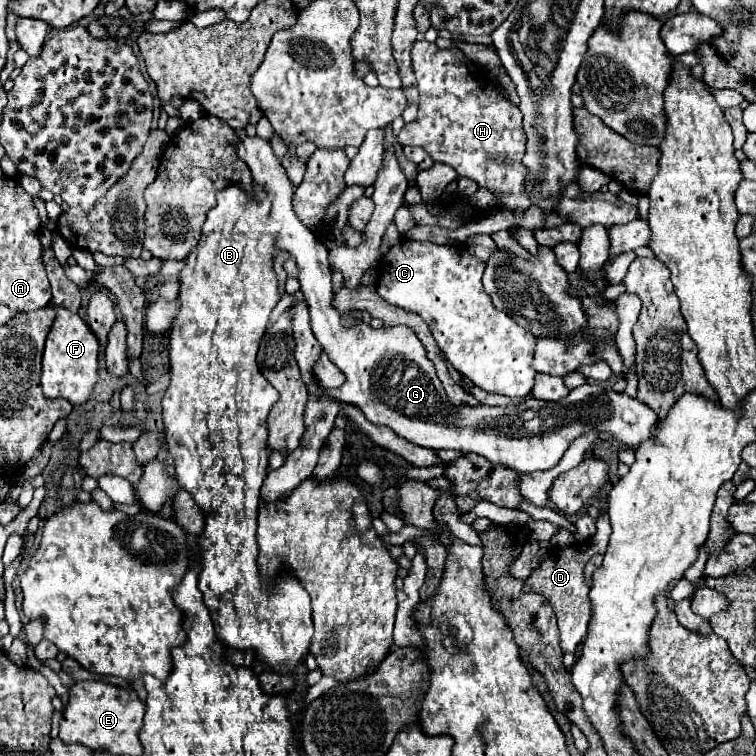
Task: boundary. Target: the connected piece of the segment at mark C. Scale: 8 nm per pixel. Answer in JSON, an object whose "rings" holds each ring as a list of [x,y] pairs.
{"rings":[[[400,240],[380,258],[378,294],[388,304],[422,316],[456,372],[488,392],[526,398],[536,376],[530,366],[536,338],[522,330],[508,314],[494,308],[484,292],[482,274],[484,262],[472,256],[466,246]]]}

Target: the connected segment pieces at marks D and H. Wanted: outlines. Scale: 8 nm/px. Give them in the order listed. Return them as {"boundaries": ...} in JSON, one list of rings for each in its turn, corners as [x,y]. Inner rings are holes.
{"boundaries":[[[[608,514],[600,516],[598,532],[590,540],[574,542],[574,544],[570,544],[566,548],[560,548],[560,550],[550,550],[550,554],[540,562],[540,566],[536,570],[532,570],[532,574],[524,580],[522,590],[540,592],[546,598],[546,602],[552,606],[552,610],[556,614],[556,620],[558,620],[560,646],[562,646],[564,652],[574,652],[576,646],[580,644],[580,640],[586,636],[586,626],[588,626],[588,620],[590,620],[590,600],[588,600],[588,590],[590,588],[584,582],[582,570],[594,554],[604,554],[604,550],[608,546],[610,520],[606,516]]],[[[418,40],[412,46],[412,68],[414,68],[414,74],[418,80],[418,90],[420,90],[418,116],[414,122],[406,124],[400,130],[398,142],[402,146],[406,146],[406,144],[420,146],[436,162],[450,164],[458,172],[458,176],[472,178],[478,186],[490,188],[506,208],[528,210],[530,200],[524,196],[526,168],[522,166],[526,134],[522,130],[520,108],[516,104],[512,104],[510,100],[506,100],[502,96],[502,92],[498,90],[496,82],[490,80],[488,74],[482,74],[474,66],[474,62],[466,58],[466,54],[460,48],[440,50],[434,42]]]]}

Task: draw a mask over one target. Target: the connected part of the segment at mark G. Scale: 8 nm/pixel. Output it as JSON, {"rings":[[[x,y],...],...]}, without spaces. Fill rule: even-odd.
{"rings":[[[244,134],[238,138],[238,142],[234,142],[234,148],[236,148],[238,156],[250,166],[254,182],[258,186],[262,186],[266,192],[274,192],[274,204],[272,204],[270,216],[282,226],[278,232],[276,246],[282,250],[288,250],[292,254],[292,258],[296,260],[296,264],[300,268],[300,278],[298,278],[300,290],[304,292],[306,302],[310,306],[308,310],[310,310],[312,332],[314,332],[316,340],[320,342],[322,350],[326,350],[326,354],[330,354],[330,360],[346,374],[346,382],[340,388],[325,389],[329,396],[332,394],[340,402],[358,406],[370,422],[390,426],[396,434],[400,434],[408,442],[414,442],[418,446],[432,448],[432,450],[456,448],[456,450],[462,450],[464,454],[474,452],[474,454],[480,454],[494,464],[514,466],[518,472],[536,472],[536,470],[554,468],[558,464],[558,460],[564,456],[564,452],[568,450],[568,446],[578,436],[590,434],[590,430],[596,432],[600,438],[608,436],[626,448],[638,448],[642,442],[652,438],[652,430],[658,426],[658,416],[654,414],[654,410],[650,410],[650,406],[646,406],[638,398],[628,396],[626,392],[614,392],[606,386],[590,384],[590,382],[570,390],[568,396],[564,396],[562,400],[556,400],[556,402],[528,398],[528,400],[522,400],[518,404],[508,404],[508,406],[498,406],[498,408],[462,404],[460,410],[456,410],[446,398],[442,382],[436,376],[436,368],[434,368],[432,360],[428,358],[424,344],[420,342],[420,338],[416,336],[416,332],[410,326],[392,326],[392,328],[378,328],[376,330],[362,321],[353,328],[342,326],[340,312],[338,312],[338,308],[334,308],[334,292],[332,292],[332,282],[330,282],[332,270],[328,264],[328,248],[324,244],[320,244],[316,240],[316,236],[294,214],[294,210],[292,210],[294,184],[290,182],[290,178],[286,176],[286,170],[282,168],[282,164],[274,156],[270,142],[260,138],[260,136],[246,136]]]}

